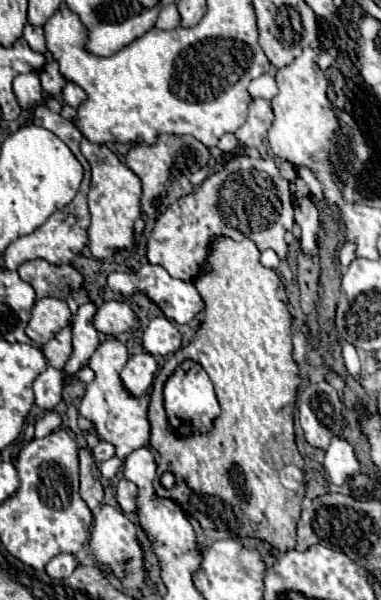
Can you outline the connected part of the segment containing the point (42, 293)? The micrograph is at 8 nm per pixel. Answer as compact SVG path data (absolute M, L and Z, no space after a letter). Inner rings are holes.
M29 261L19 267L19 277L33 285L37 299L53 297L67 303L71 315L85 303L89 303L89 293L81 271L73 265L51 265L47 261Z

